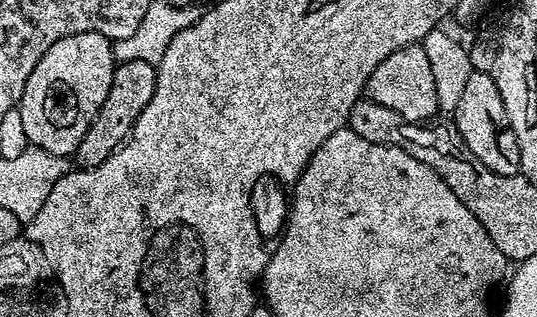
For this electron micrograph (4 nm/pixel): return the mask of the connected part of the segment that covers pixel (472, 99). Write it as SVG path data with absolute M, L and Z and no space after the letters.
M472 72L457 102L453 114L453 124L459 128L461 139L497 175L518 177L521 173L521 151L517 147L517 135L509 123L509 115L505 111L505 103L501 103L501 91L497 91L497 83L489 79L489 75Z

